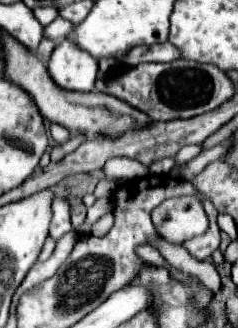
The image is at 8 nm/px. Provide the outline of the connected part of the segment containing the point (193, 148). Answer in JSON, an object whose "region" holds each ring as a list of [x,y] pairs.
{"region":[[[201,144],[182,147],[175,156],[176,163],[184,164],[196,157],[201,151]]]}

